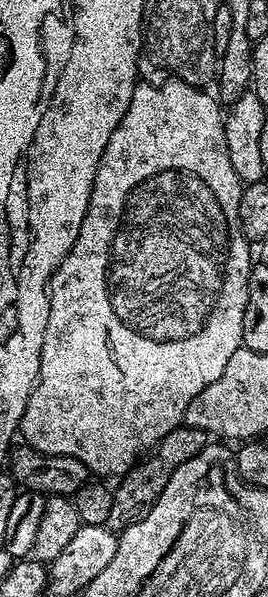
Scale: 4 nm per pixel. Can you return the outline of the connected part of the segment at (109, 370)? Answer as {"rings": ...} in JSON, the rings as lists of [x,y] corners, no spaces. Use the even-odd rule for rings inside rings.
{"rings":[[[165,79],[162,85],[137,84],[131,95],[131,103],[119,127],[115,127],[97,168],[87,215],[83,219],[83,227],[79,227],[79,239],[75,239],[71,251],[65,256],[63,263],[59,263],[49,281],[47,335],[43,335],[39,375],[23,411],[19,433],[22,438],[25,436],[24,444],[28,448],[37,449],[43,454],[79,459],[89,468],[90,474],[100,475],[102,478],[109,477],[112,473],[128,473],[168,433],[181,426],[187,407],[191,407],[191,399],[195,399],[195,395],[199,395],[203,387],[211,387],[211,383],[215,383],[215,379],[223,375],[231,355],[242,348],[243,311],[247,311],[247,287],[251,268],[251,245],[245,240],[239,227],[239,199],[243,182],[239,175],[235,175],[235,167],[231,167],[231,159],[227,155],[222,102],[214,94],[213,98],[205,92],[209,91],[176,79]]]}

